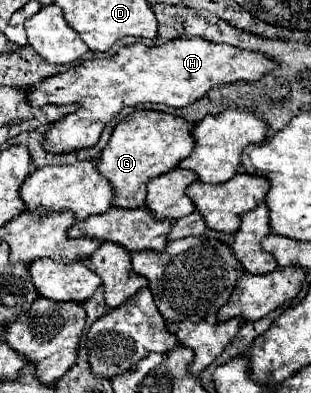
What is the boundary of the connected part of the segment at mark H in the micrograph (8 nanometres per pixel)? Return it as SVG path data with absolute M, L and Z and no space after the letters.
M191 37L191 39L171 39L163 45L147 47L145 43L133 43L123 49L119 49L117 55L109 59L89 59L77 67L71 67L65 73L59 73L55 77L47 77L39 85L29 87L29 103L31 105L67 105L67 103L79 103L79 111L63 117L53 125L51 131L47 131L47 147L51 151L77 151L83 147L93 147L99 141L99 135L103 127L125 107L135 107L139 103L163 103L171 107L185 107L189 103L195 103L201 99L207 91L211 91L217 85L223 83L235 83L235 81L259 81L273 69L277 69L279 63L275 59L267 57L259 51L245 51L233 45L225 43L213 43L203 37Z

